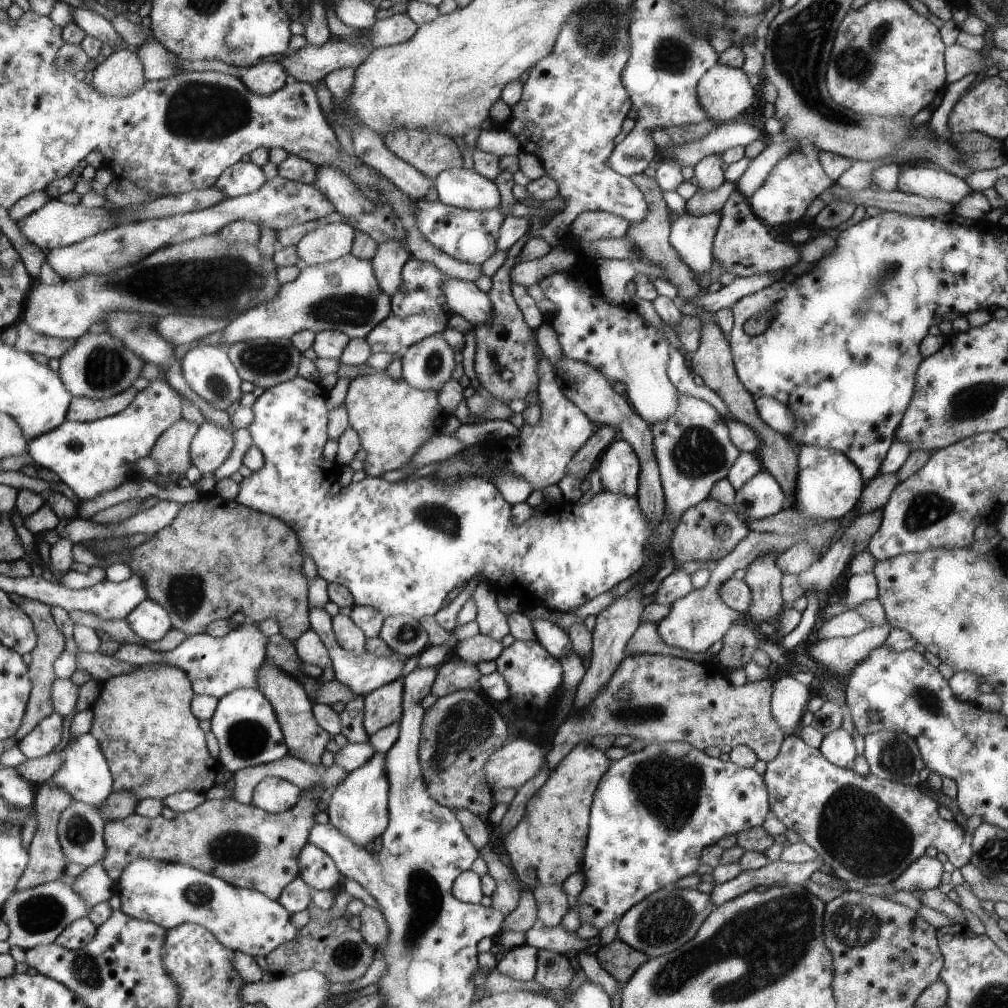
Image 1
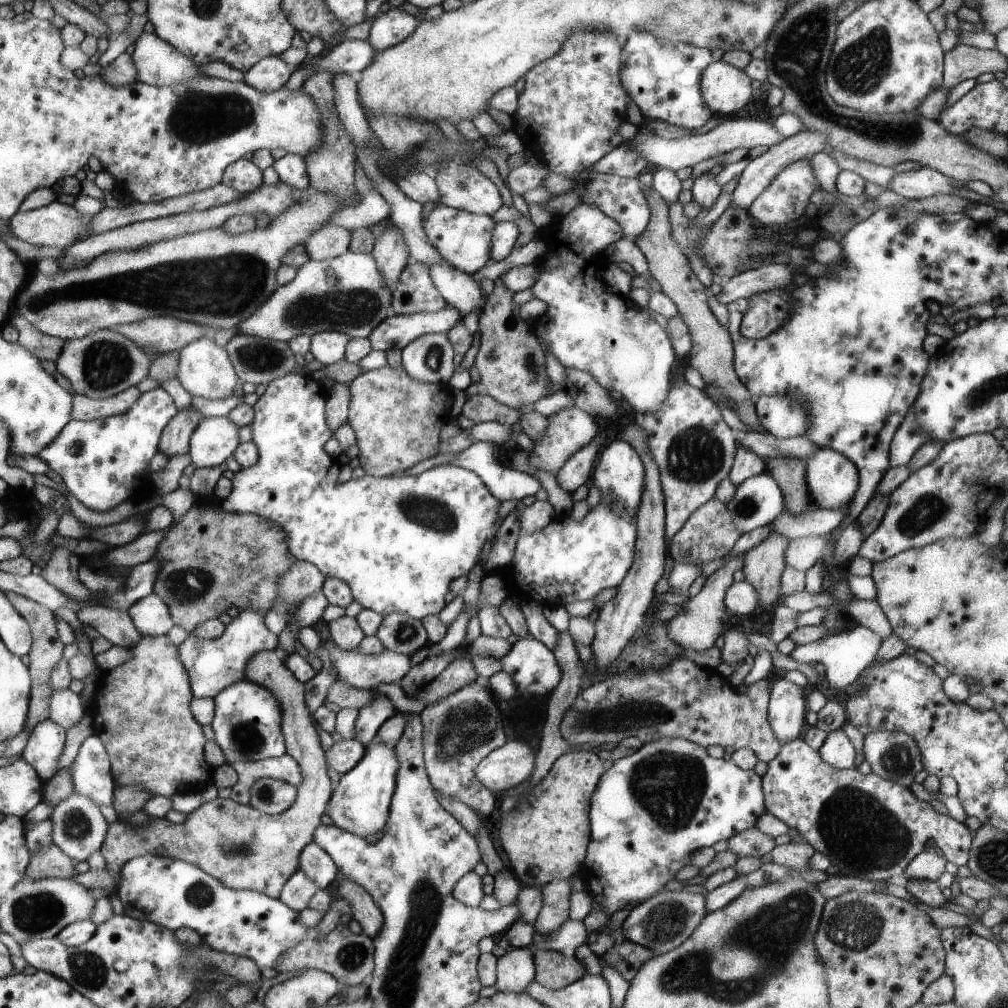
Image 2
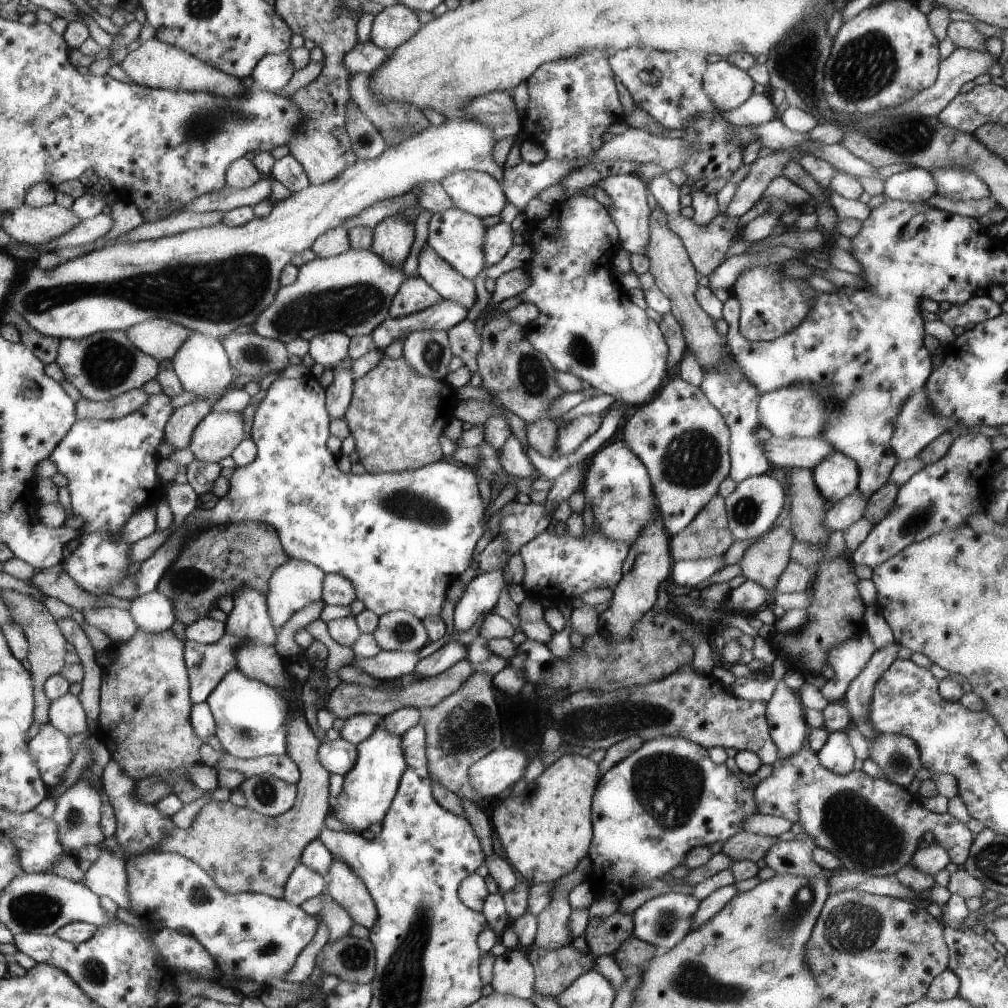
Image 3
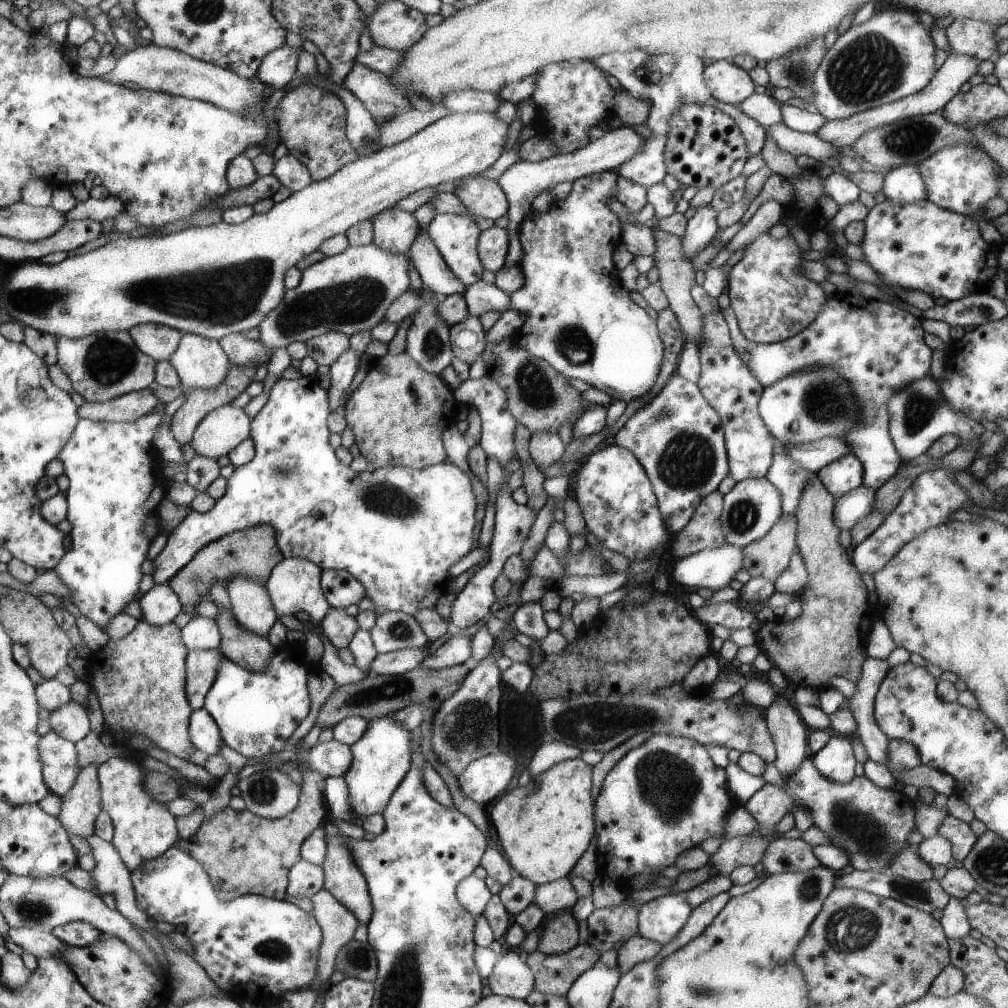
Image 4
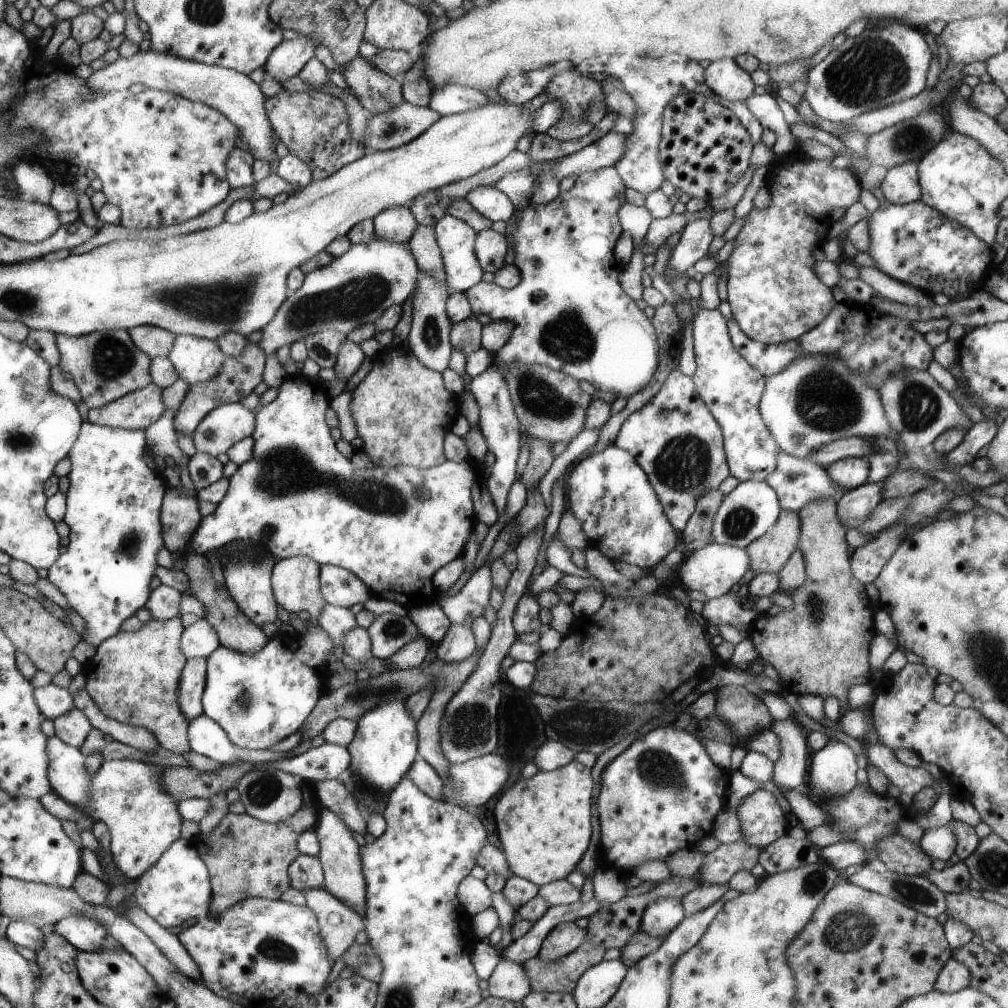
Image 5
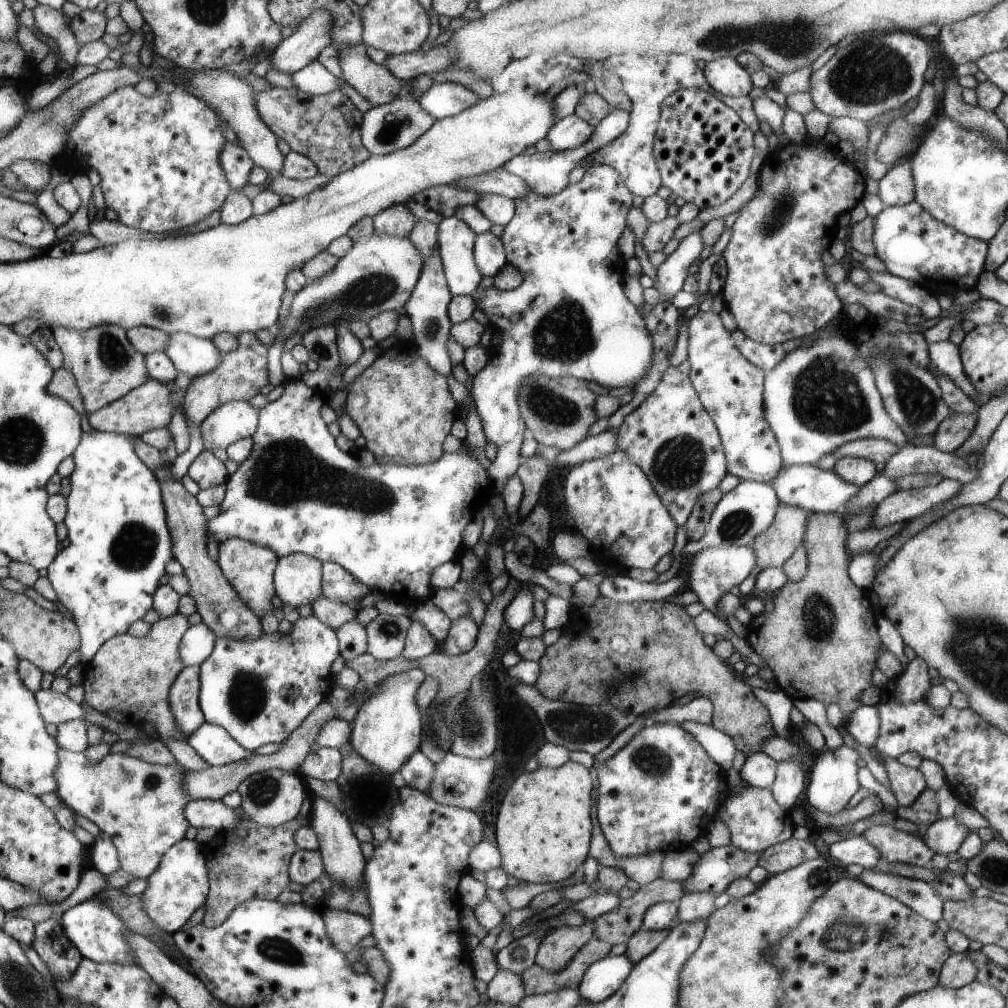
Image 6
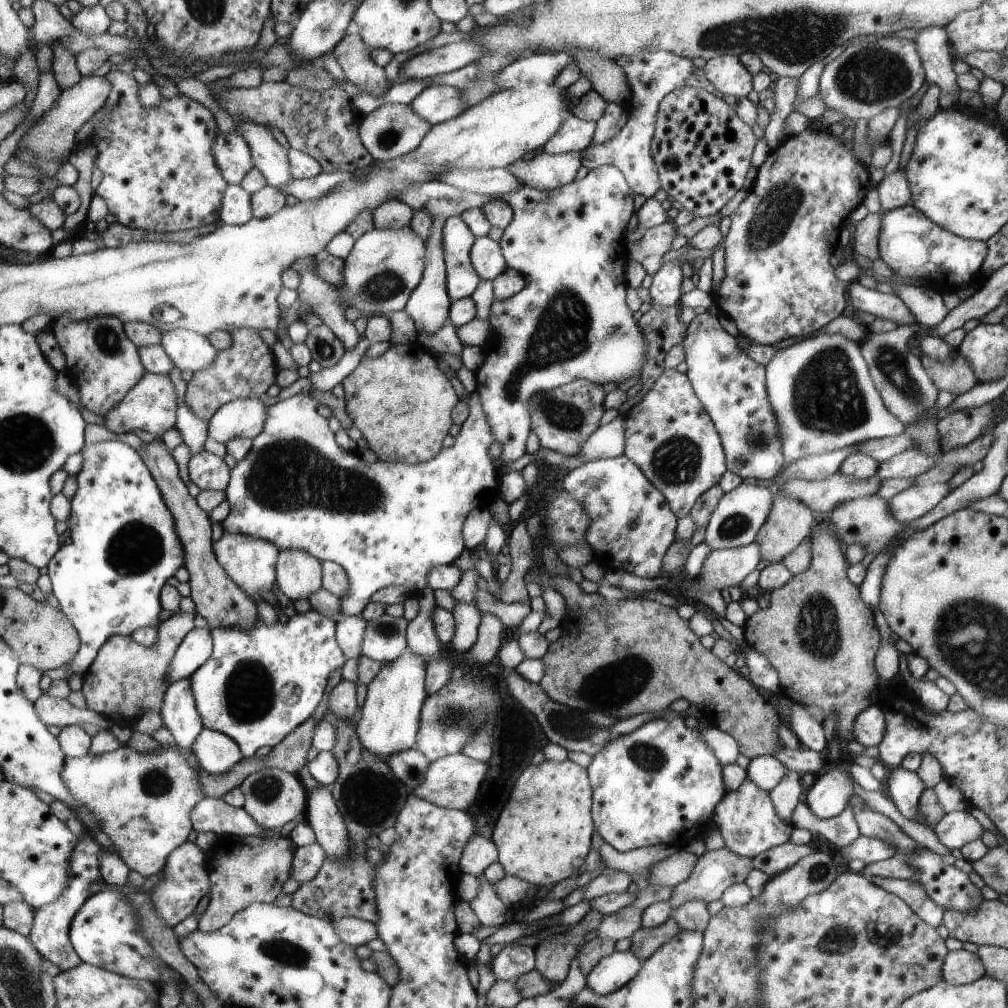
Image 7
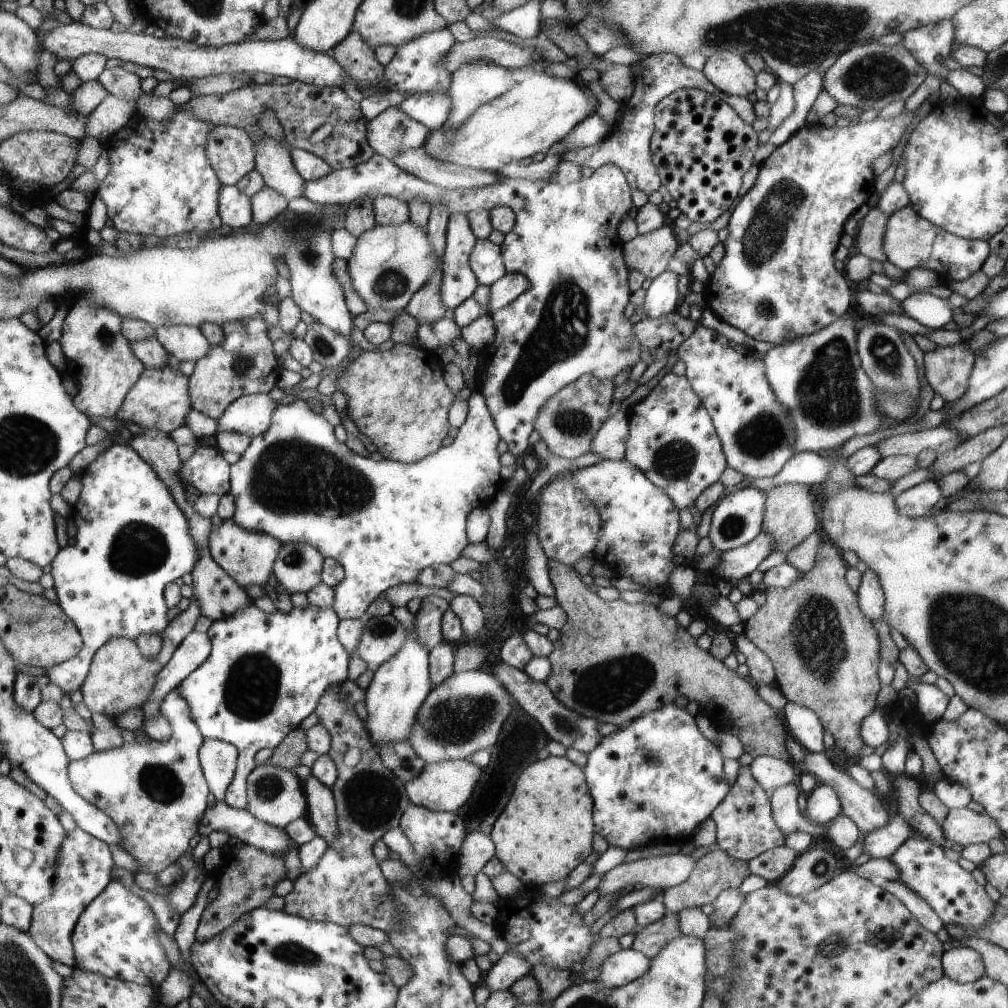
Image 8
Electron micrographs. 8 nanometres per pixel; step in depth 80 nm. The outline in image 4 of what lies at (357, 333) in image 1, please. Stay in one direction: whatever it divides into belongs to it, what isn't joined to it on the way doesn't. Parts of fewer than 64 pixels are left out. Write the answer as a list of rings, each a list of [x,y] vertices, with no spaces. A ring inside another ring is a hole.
[[[375,242],[366,246],[350,246],[343,254],[327,257],[303,271],[301,283],[289,289],[284,302],[261,322],[260,339],[269,350],[287,348],[297,341],[337,331],[353,337],[373,330],[384,322],[389,308],[401,294],[411,290],[408,254],[385,250]]]

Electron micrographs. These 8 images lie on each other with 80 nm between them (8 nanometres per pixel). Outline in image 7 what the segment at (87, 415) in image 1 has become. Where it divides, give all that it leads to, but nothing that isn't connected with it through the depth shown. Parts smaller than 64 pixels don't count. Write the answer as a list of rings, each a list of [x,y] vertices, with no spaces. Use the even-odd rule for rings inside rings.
[[[147,372],[120,403],[109,409],[104,415],[105,428],[113,433],[123,434],[127,432],[141,435],[147,431],[151,434],[161,436],[163,432],[175,428],[178,419],[179,402],[177,402],[177,392],[175,384],[169,375],[156,375]]]

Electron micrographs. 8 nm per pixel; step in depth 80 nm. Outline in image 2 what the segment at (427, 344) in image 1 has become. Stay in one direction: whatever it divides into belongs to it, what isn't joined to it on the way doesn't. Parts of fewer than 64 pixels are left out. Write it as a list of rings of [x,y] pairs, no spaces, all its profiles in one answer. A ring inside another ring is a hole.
[[[445,333],[423,334],[402,351],[402,365],[412,378],[446,385],[456,373],[452,344]]]

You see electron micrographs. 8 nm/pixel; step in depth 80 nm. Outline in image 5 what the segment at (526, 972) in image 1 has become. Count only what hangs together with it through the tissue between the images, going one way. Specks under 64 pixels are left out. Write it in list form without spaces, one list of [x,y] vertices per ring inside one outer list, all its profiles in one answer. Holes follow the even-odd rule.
[[[500,957],[486,982],[487,992],[498,999],[521,1003],[521,999],[530,991],[530,980],[525,969],[503,957]]]

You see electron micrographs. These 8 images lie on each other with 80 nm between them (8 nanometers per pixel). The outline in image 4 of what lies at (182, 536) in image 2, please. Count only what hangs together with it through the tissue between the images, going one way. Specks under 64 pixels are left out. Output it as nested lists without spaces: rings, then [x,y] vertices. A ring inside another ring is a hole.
[[[270,525],[255,526],[253,530],[227,534],[225,538],[219,538],[217,542],[211,542],[209,546],[199,550],[193,556],[193,560],[168,584],[181,598],[183,610],[195,614],[195,606],[199,602],[211,600],[210,594],[215,584],[221,584],[226,588],[233,576],[241,576],[241,574],[261,578],[261,582],[267,584],[273,568],[285,558],[281,554],[280,547],[277,546],[276,531]]]

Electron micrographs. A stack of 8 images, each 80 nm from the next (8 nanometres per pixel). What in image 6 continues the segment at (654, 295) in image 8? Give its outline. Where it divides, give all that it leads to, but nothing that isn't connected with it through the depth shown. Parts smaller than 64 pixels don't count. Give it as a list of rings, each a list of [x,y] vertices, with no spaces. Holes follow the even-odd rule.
[[[699,231],[690,232],[656,268],[657,280],[652,286],[663,296],[663,300],[681,289],[683,279],[688,275],[687,267],[698,262],[698,256],[703,247]]]

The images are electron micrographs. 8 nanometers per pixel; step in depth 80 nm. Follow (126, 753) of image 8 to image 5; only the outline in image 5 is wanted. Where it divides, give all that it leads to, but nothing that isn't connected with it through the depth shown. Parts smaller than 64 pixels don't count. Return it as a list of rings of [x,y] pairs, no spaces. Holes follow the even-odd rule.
[[[208,658],[188,659],[180,680],[178,701],[190,722],[204,714],[204,692],[208,684]],[[56,734],[48,738],[48,753],[50,758],[48,777],[53,790],[73,806],[83,807],[85,814],[89,814],[91,818],[104,820],[109,825],[112,832],[110,848],[113,851],[114,859],[119,870],[131,881],[148,871],[164,856],[171,845],[181,838],[181,824],[183,824],[184,818],[179,814],[179,801],[170,795],[162,785],[163,769],[149,766],[149,764],[145,764],[145,761],[111,759],[106,760],[95,774],[91,774],[86,768],[86,756],[83,751],[67,744]]]

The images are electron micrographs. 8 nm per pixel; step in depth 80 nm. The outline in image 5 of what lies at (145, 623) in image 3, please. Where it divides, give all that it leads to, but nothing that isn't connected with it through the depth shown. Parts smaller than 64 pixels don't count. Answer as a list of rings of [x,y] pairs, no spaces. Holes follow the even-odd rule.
[[[159,585],[152,590],[145,608],[156,621],[168,621],[181,616],[182,597],[175,588]]]

